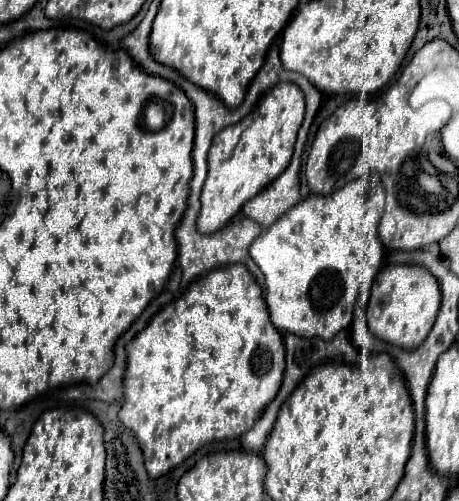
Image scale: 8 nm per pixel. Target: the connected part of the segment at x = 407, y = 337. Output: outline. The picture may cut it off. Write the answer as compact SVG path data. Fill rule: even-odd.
M390 264L380 270L372 284L368 306L366 306L366 320L370 332L376 334L380 340L396 344L404 350L414 350L424 342L428 332L432 330L438 310L440 310L440 284L426 270L426 266L418 264Z

